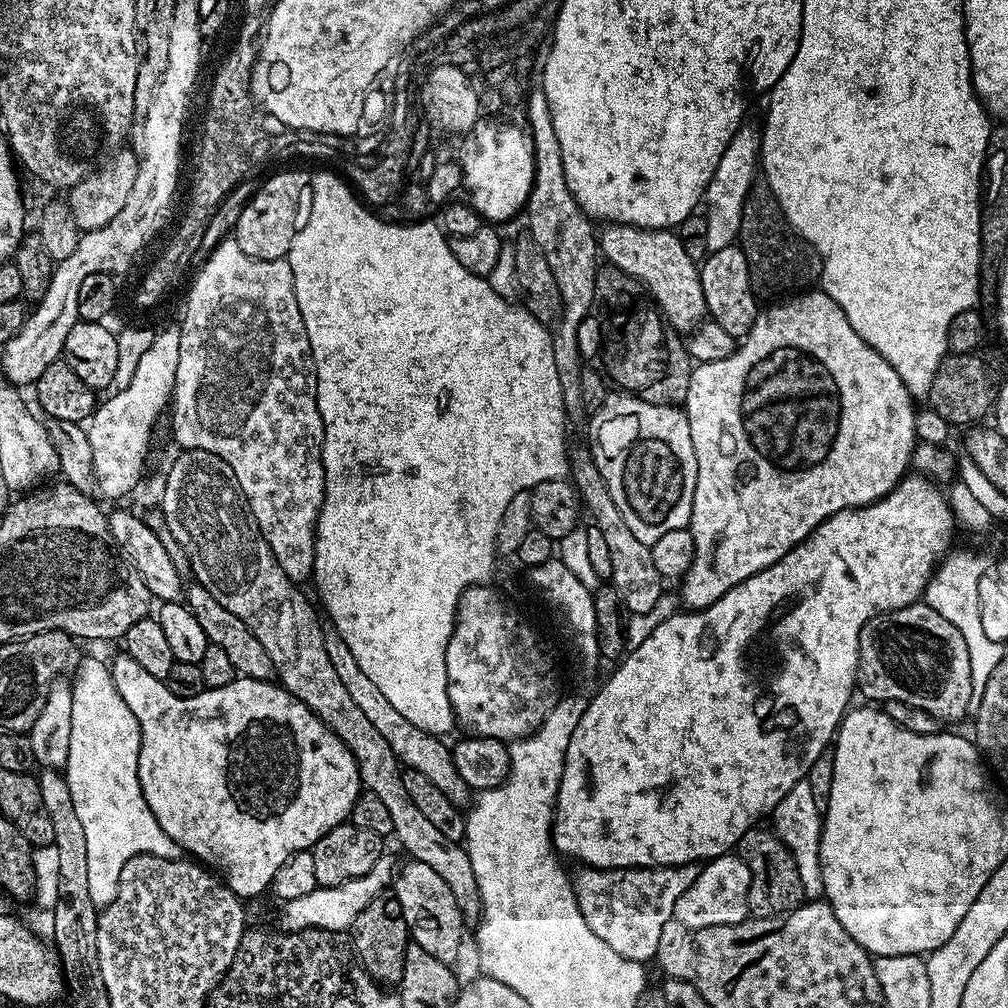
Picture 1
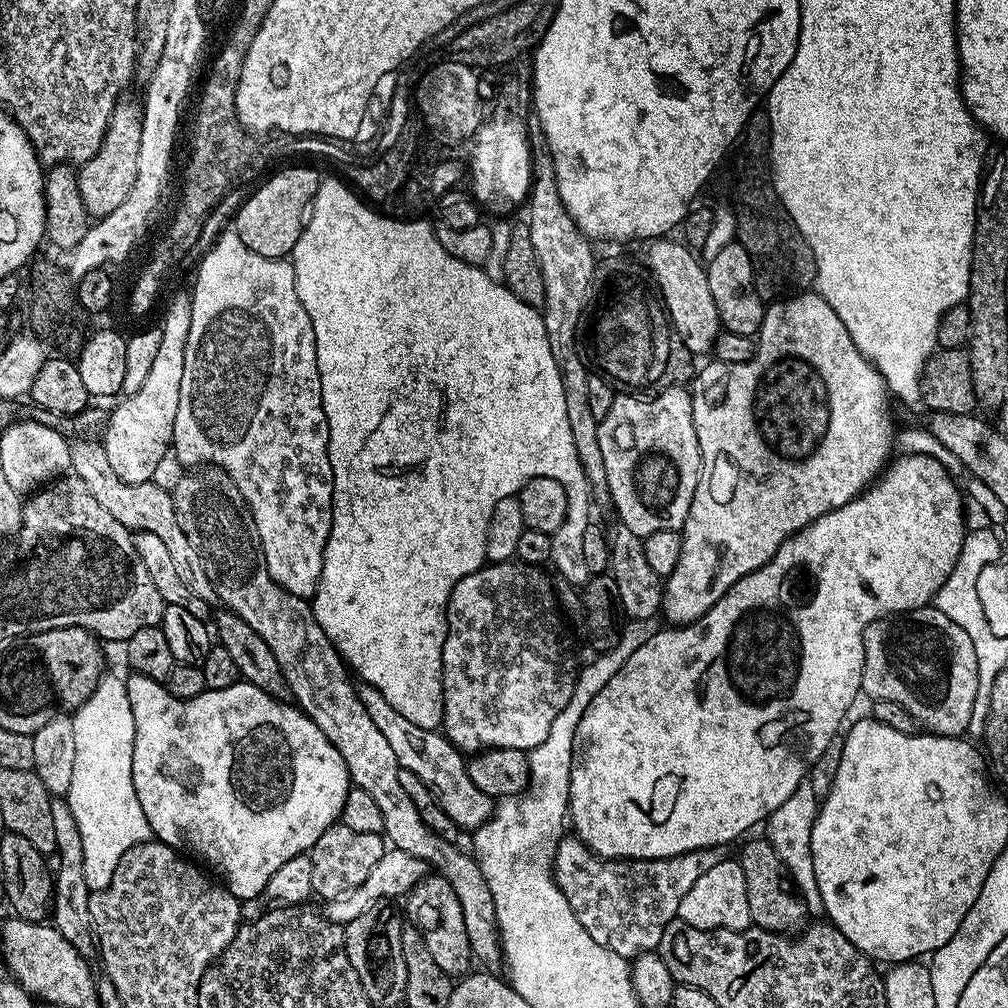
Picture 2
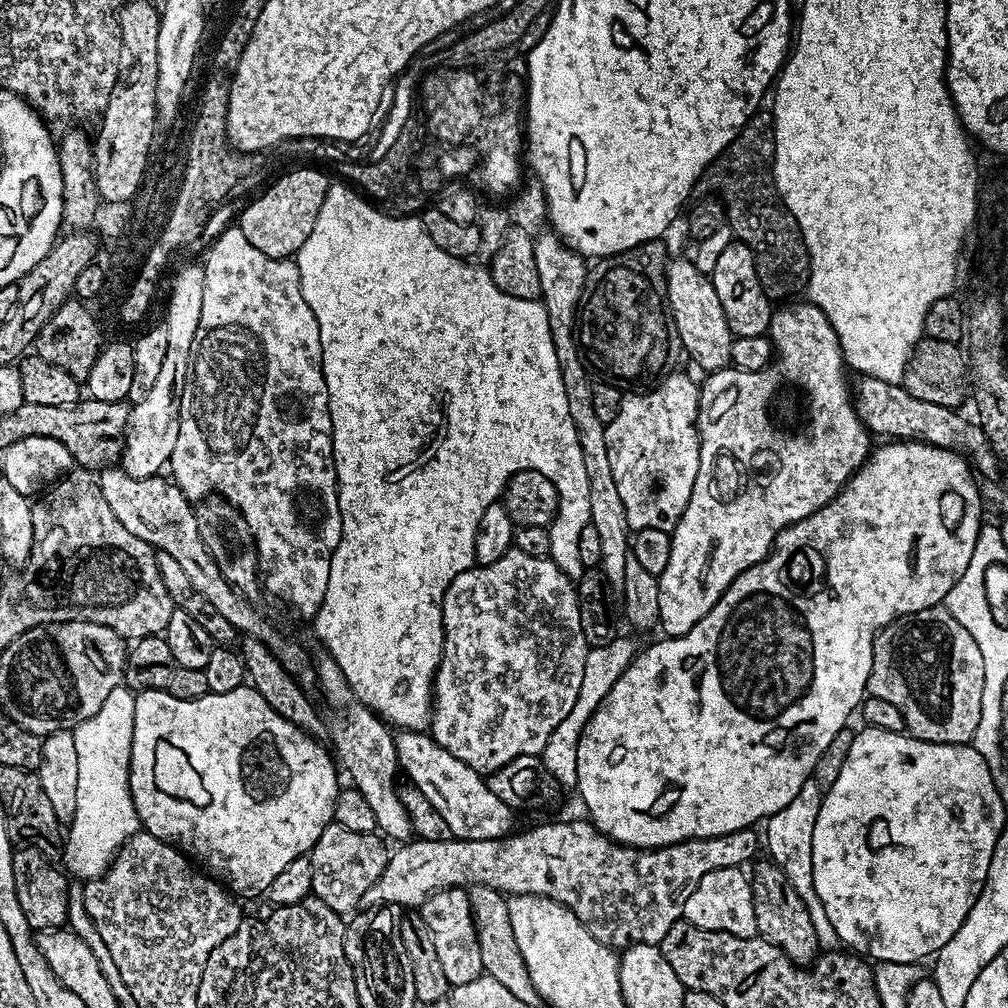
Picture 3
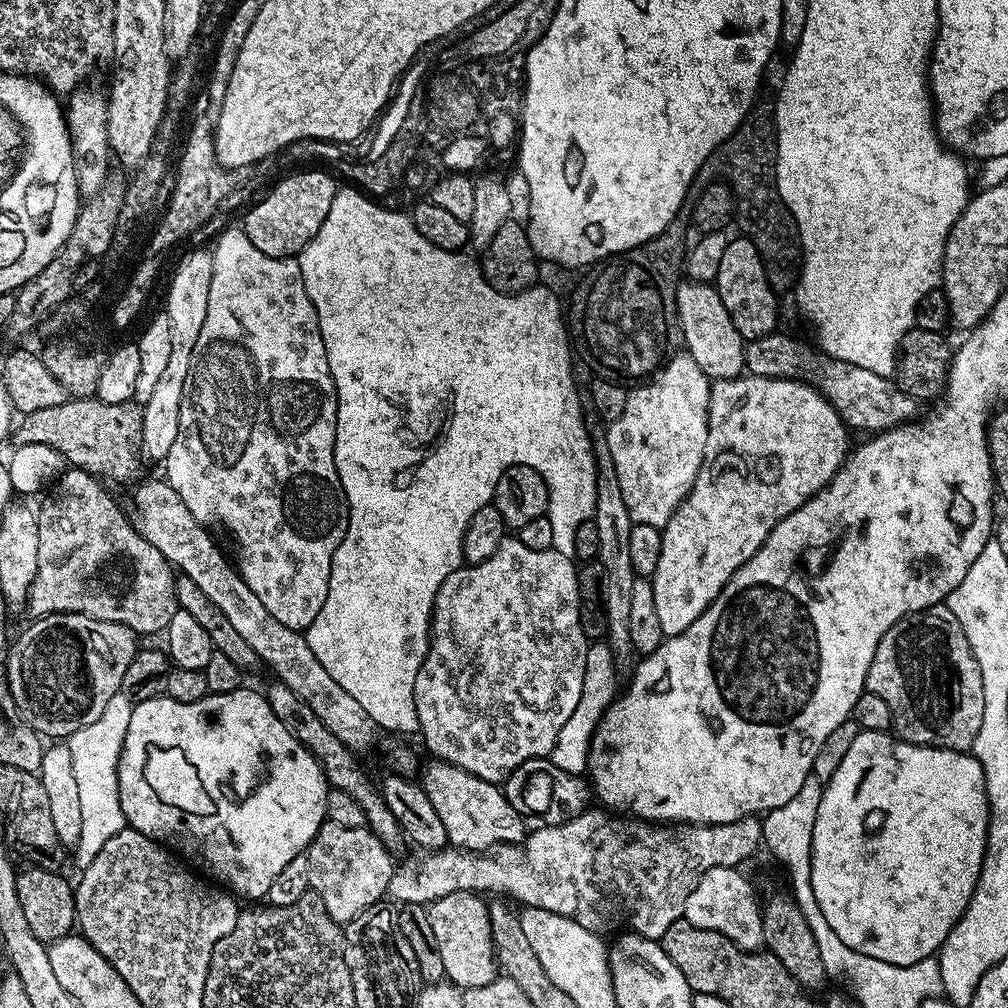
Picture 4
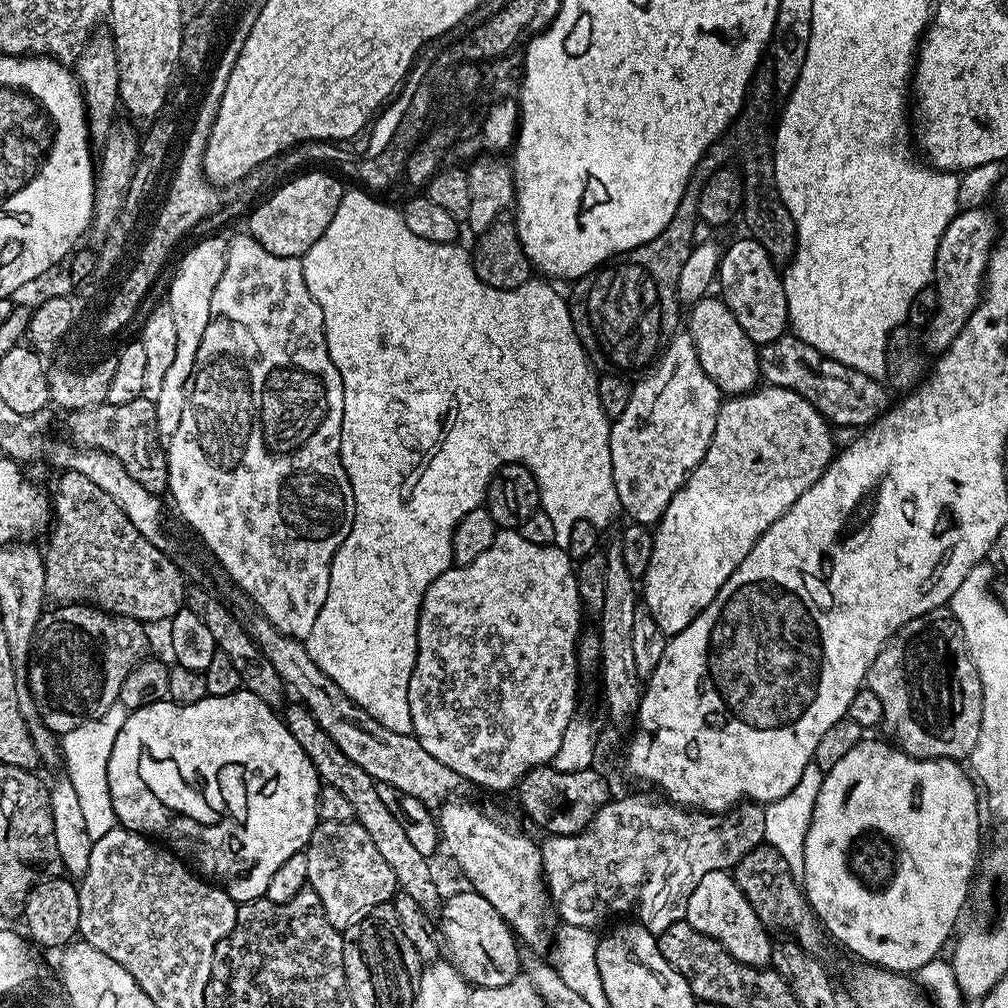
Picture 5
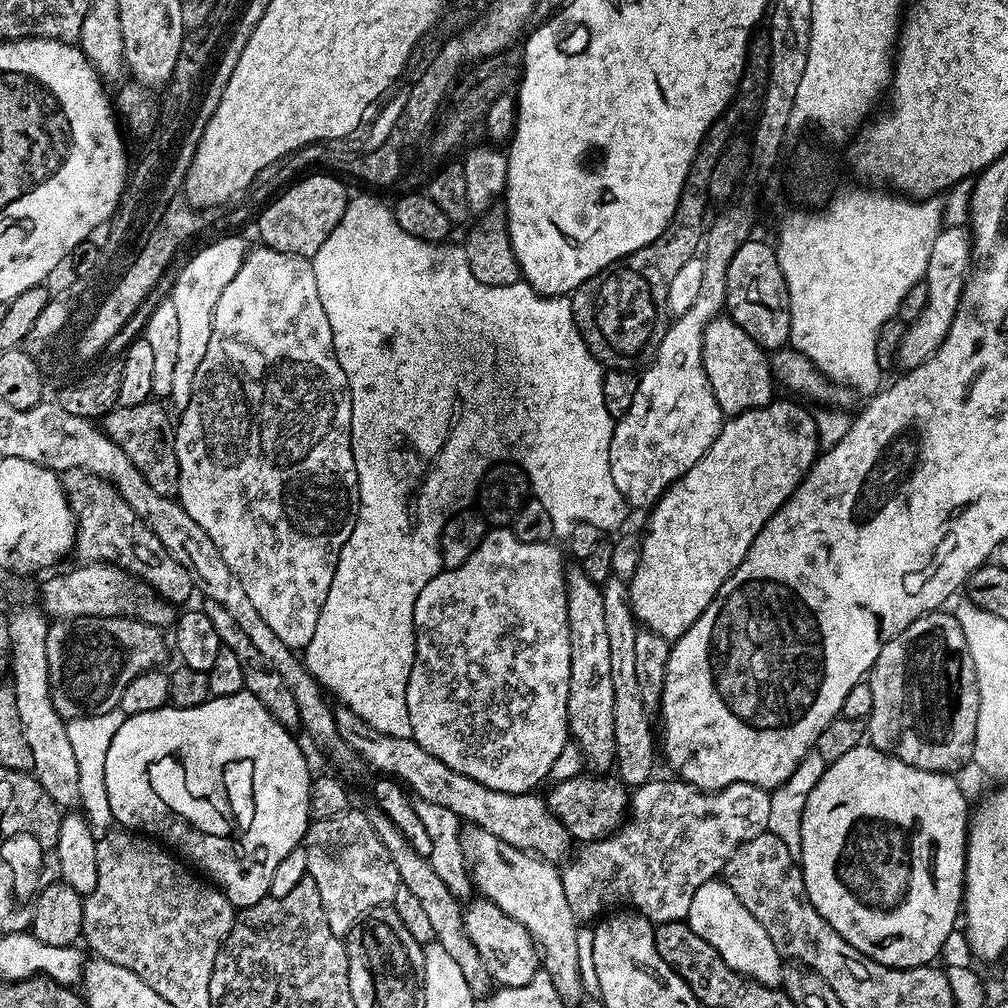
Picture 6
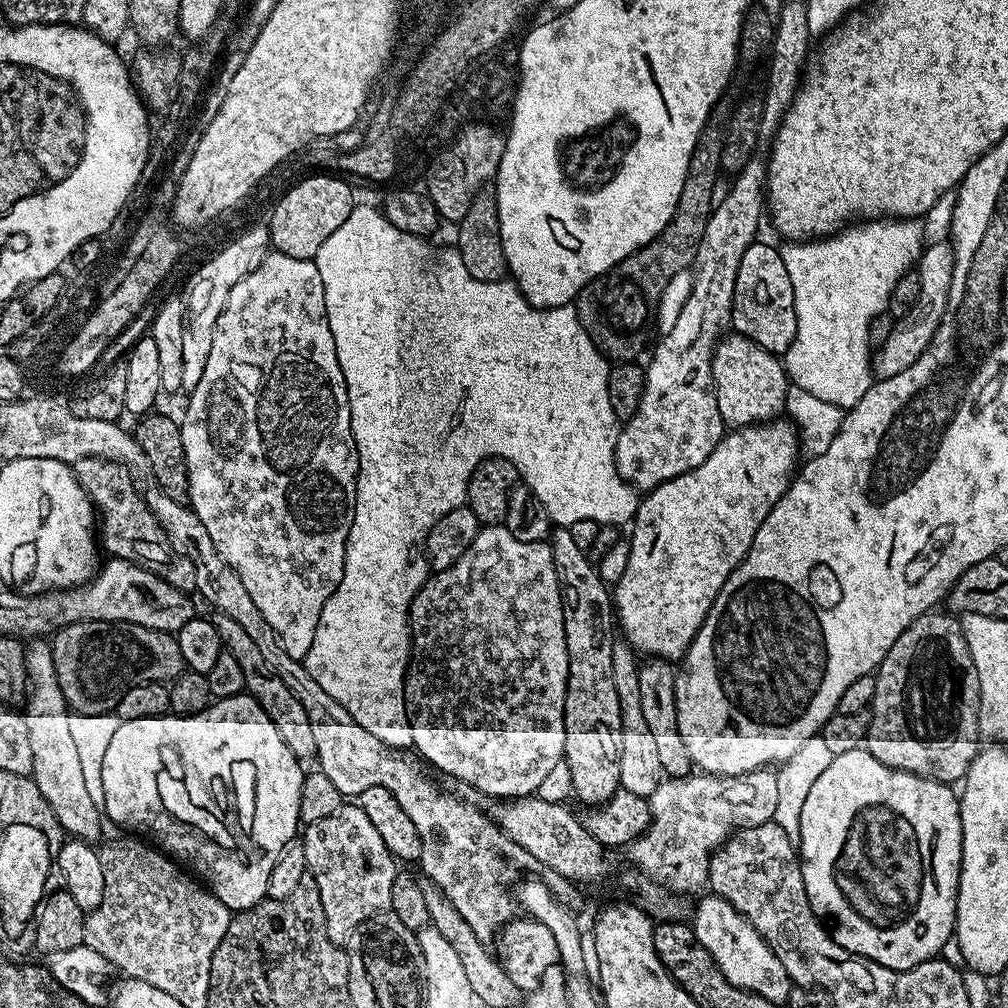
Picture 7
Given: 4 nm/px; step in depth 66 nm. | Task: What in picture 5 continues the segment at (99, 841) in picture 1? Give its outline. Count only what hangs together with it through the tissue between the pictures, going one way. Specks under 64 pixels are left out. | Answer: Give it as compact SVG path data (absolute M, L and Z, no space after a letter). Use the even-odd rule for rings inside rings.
M119 706L106 710L104 716L94 718L74 730L63 733L58 748L62 753L62 764L66 778L78 794L78 803L86 821L86 834L90 834L92 841L102 838L102 834L110 834L110 830L117 827L114 806L110 798L110 782L108 781L108 767L110 766L110 752L114 750L114 740L118 738L118 730L126 722L129 709Z

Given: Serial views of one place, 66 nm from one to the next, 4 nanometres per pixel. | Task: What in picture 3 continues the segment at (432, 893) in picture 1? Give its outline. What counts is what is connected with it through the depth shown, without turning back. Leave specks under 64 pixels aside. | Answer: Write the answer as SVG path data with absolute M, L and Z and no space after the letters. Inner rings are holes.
M443 888L441 892L436 892L432 896L424 899L423 904L419 905L418 911L430 926L430 935L434 938L434 951L438 953L438 962L442 965L442 971L446 973L449 985L455 986L460 983L470 982L484 972L484 967L480 961L480 951L478 950L478 934L474 926L472 911L468 905L468 894L464 888Z

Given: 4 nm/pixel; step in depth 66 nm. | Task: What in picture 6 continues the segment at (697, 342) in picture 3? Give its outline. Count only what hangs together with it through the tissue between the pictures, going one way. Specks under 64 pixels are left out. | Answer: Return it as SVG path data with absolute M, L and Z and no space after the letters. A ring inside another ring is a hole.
M721 314L706 326L702 342L702 362L710 390L718 398L718 406L725 417L736 416L746 410L754 410L772 403L774 399L774 377L770 356L761 348L742 326L733 322L731 316Z

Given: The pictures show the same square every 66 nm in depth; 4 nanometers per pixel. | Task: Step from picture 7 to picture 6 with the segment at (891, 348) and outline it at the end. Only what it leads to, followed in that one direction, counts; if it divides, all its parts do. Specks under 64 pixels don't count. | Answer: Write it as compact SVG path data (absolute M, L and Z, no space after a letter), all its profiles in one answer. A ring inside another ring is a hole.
M941 227L938 238L934 238L934 247L930 249L930 262L926 266L923 283L928 285L926 310L918 314L904 330L904 337L900 343L898 364L901 369L917 368L936 354L938 346L946 338L950 324L960 305L964 293L964 284L968 281L972 271L972 237L969 229Z

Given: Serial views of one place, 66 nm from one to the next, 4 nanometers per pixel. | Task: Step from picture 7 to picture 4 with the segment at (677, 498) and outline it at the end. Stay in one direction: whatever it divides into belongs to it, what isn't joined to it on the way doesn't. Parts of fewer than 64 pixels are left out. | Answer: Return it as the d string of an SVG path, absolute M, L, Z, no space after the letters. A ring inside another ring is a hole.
M741 374L734 380L717 380L712 384L710 406L708 407L708 433L706 434L706 450L702 458L702 466L698 470L698 478L690 490L690 494L674 510L670 522L661 531L661 554L658 556L657 569L650 577L654 590L654 607L658 609L658 623L662 625L665 637L682 634L703 614L718 598L718 594L730 582L730 578L739 568L754 555L766 542L770 530L782 518L794 514L798 506L805 504L810 497L822 491L834 478L834 474L842 465L850 451L848 444L850 429L836 411L835 406L822 395L817 388L802 380L779 380L778 378L762 378Z

